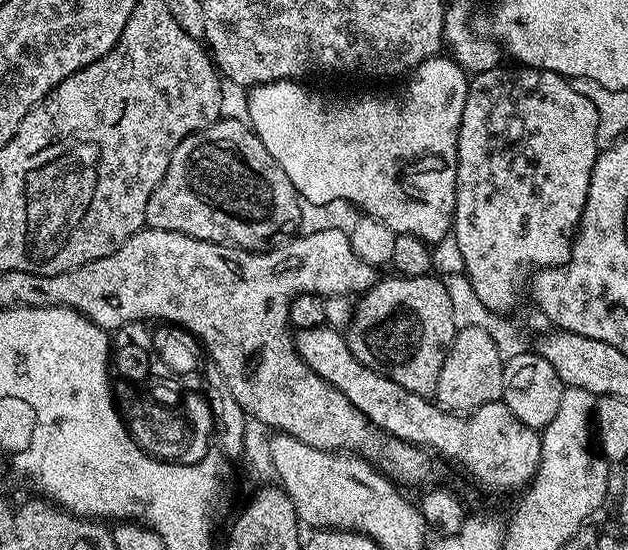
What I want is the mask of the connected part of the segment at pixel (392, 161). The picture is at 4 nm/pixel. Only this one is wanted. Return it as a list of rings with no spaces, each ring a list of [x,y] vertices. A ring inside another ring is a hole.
[[[437,56],[428,58],[422,64],[418,64],[415,70],[411,71],[408,83],[401,88],[400,94],[372,94],[369,98],[352,98],[349,102],[327,102],[320,94],[315,94],[312,90],[307,90],[305,83],[300,80],[285,80],[283,82],[263,82],[260,86],[251,87],[247,91],[248,97],[248,119],[252,130],[262,140],[262,144],[266,144],[266,152],[270,152],[270,156],[274,156],[274,160],[278,160],[278,168],[282,168],[282,172],[286,172],[286,176],[290,176],[290,184],[294,184],[297,194],[305,203],[310,203],[313,207],[324,208],[329,204],[333,204],[336,200],[344,200],[351,202],[352,205],[360,212],[363,212],[367,217],[377,218],[387,224],[396,235],[409,234],[410,236],[418,237],[427,244],[435,244],[440,242],[444,237],[450,234],[454,226],[454,215],[456,213],[456,165],[458,164],[458,132],[462,124],[462,108],[466,108],[466,96],[468,95],[468,84],[470,81],[469,75],[461,68],[458,63],[448,56]]]

